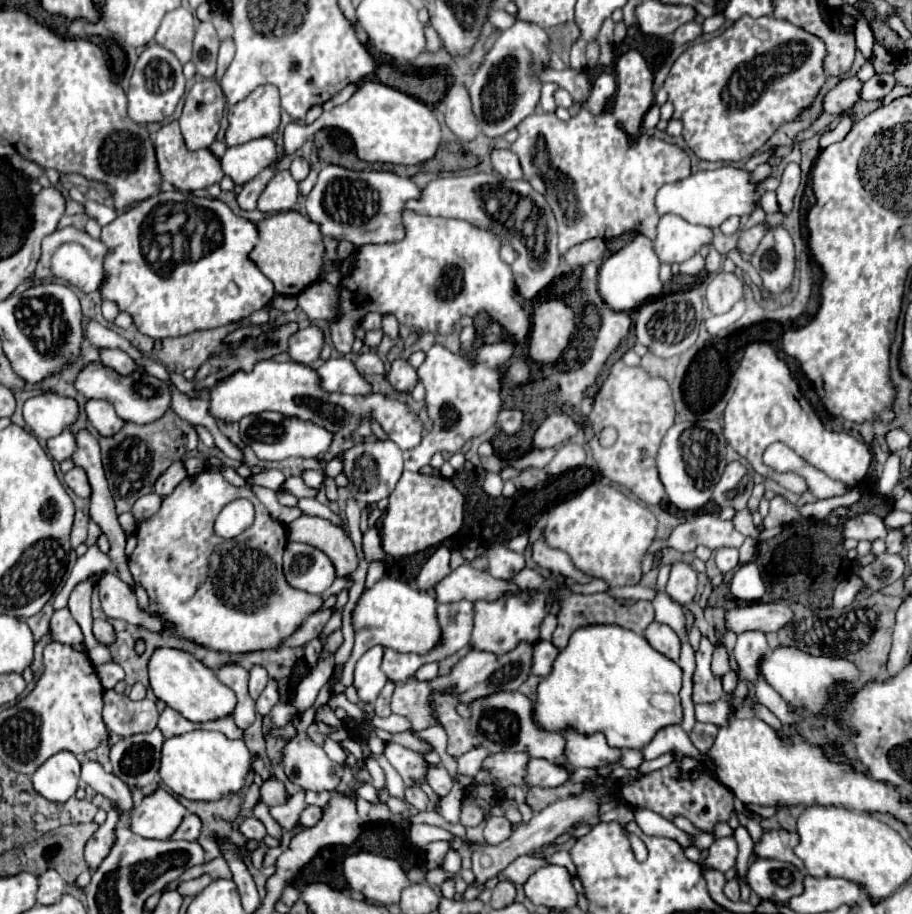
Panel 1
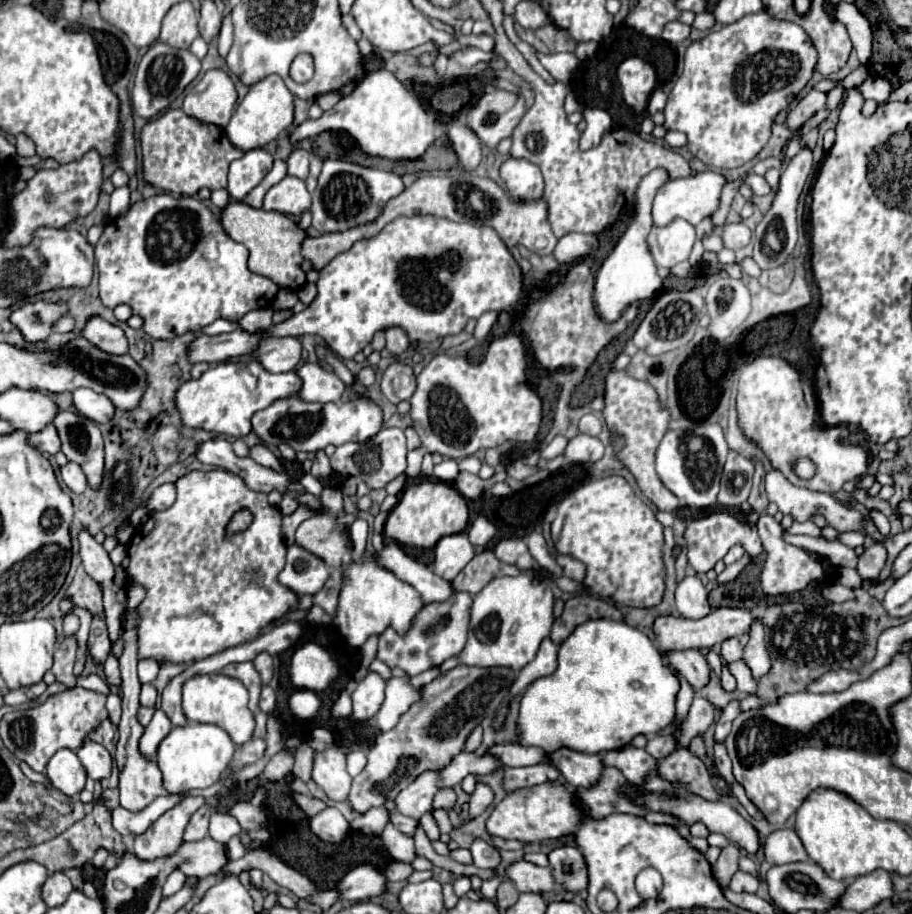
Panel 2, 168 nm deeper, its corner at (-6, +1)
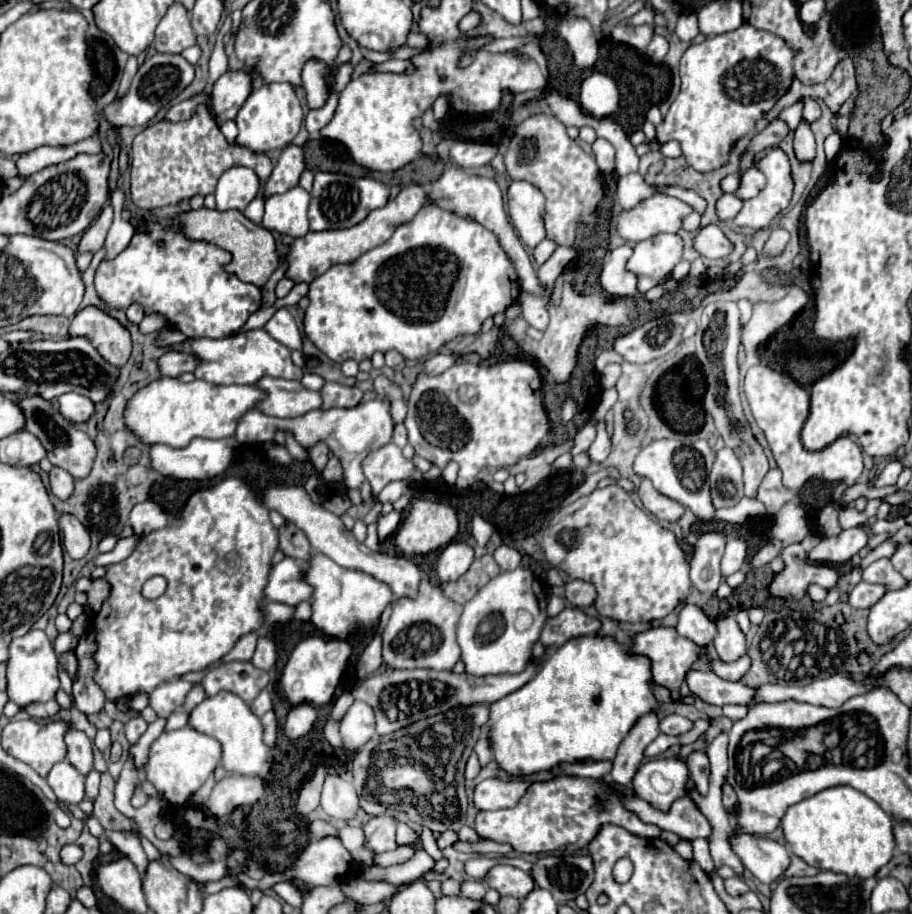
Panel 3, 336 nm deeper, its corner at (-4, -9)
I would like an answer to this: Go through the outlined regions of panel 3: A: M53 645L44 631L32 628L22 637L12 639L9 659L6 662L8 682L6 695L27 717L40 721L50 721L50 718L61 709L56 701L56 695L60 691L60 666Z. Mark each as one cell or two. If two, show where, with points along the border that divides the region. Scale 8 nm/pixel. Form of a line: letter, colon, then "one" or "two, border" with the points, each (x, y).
A: two, border (55, 700), (29, 704), (24, 712)

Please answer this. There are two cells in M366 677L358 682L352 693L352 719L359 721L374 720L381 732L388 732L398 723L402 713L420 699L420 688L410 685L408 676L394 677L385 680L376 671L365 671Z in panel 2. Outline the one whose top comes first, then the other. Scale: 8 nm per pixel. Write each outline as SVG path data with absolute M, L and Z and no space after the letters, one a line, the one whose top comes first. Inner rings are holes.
M365 671L366 677L358 682L352 693L352 719L368 721L376 717L384 701L386 680L376 671Z
M408 676L394 677L386 680L384 701L379 712L373 718L381 732L388 732L398 723L402 713L420 699L420 688L414 688Z

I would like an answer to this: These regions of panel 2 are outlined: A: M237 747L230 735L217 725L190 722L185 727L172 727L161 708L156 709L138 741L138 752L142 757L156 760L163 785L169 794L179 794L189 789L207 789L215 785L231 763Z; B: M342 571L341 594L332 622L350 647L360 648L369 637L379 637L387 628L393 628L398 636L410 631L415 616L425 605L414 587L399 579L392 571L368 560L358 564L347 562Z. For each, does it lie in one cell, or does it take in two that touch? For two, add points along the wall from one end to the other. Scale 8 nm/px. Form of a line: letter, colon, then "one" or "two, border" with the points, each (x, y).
A: two, border (172, 727), (160, 741), (156, 750), (156, 759)
B: one

